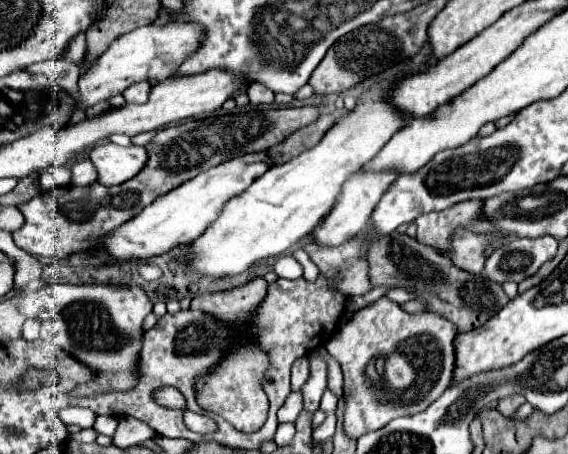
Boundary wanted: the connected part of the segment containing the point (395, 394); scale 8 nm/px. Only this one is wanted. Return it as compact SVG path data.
M385 296L371 302L371 306L367 304L365 308L361 308L351 322L339 326L329 338L329 342L325 342L325 348L341 364L345 378L345 434L349 438L359 438L367 432L383 428L397 416L419 414L421 410L431 406L431 402L435 402L453 382L455 336L457 326L441 314L409 314L397 302Z

